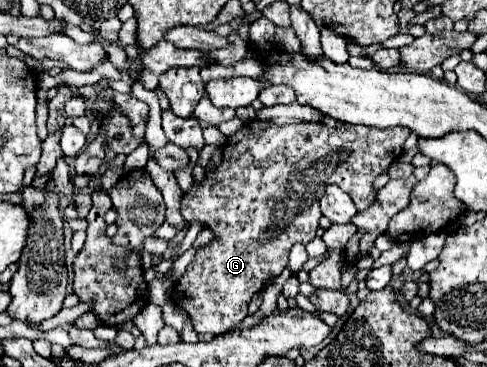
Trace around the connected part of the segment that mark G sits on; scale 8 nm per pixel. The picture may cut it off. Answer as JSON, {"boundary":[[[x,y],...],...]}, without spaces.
{"boundary":[[[252,120],[232,134],[222,146],[222,162],[214,170],[208,170],[200,182],[194,180],[182,200],[182,216],[186,220],[198,220],[214,232],[212,242],[194,254],[184,276],[174,286],[174,296],[178,298],[172,300],[188,312],[194,330],[198,334],[208,332],[218,336],[246,318],[252,296],[286,268],[290,248],[296,242],[308,244],[316,236],[322,216],[318,202],[328,184],[340,186],[352,196],[358,210],[366,210],[376,196],[372,188],[374,178],[398,160],[408,134],[406,128],[378,130],[352,124],[344,124],[342,128],[329,128],[324,124],[278,126],[264,120]]]}

